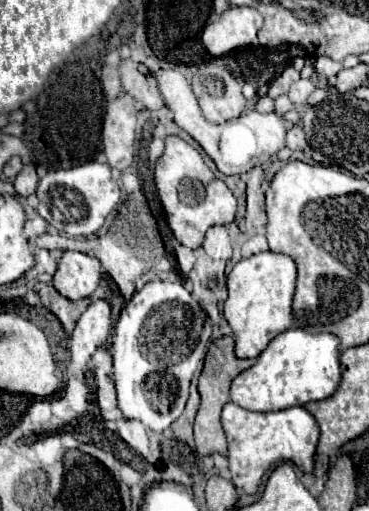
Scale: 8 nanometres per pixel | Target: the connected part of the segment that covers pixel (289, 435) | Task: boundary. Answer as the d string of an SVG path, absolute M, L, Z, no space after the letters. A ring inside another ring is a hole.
M225 403L221 413L221 423L229 443L227 461L229 461L231 481L237 489L243 489L245 493L253 495L263 479L263 473L267 473L273 465L281 461L291 461L305 473L313 471L313 455L319 441L319 427L313 415L305 407L255 413L235 403Z

